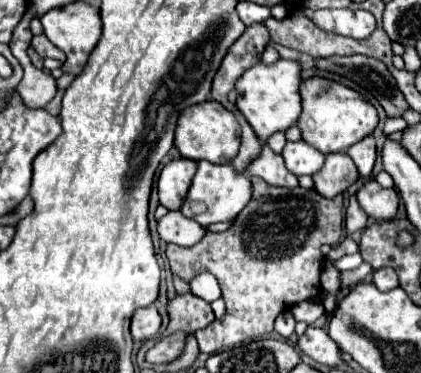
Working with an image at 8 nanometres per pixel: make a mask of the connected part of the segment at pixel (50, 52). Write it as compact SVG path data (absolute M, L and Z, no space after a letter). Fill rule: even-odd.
M40 34L40 36L34 36L32 38L32 46L34 46L34 50L42 56L42 58L56 58L56 60L60 60L60 62L64 62L64 54L62 54L62 50L58 50L52 42L48 42L48 38L44 36L44 34Z

